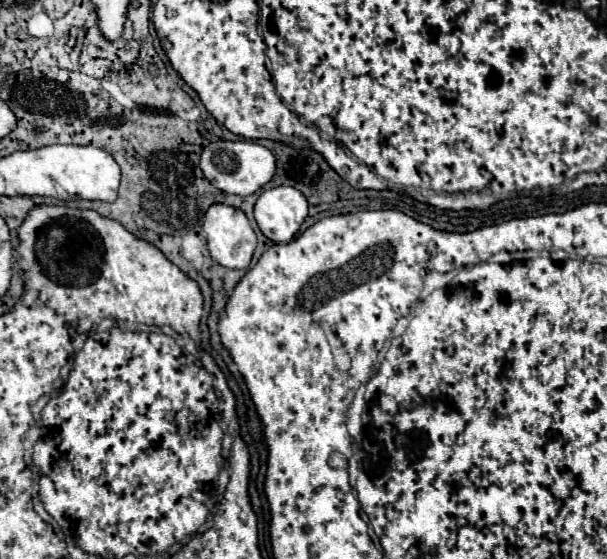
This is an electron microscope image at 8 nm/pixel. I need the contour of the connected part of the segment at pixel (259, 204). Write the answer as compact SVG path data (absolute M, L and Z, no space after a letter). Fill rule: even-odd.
M292 186L264 190L254 204L254 220L262 234L272 242L288 242L308 216L308 202Z

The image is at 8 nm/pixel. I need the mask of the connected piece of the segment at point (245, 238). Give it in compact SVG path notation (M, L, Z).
M212 204L204 216L202 230L208 242L208 252L220 266L232 268L232 270L248 268L254 248L256 248L256 234L242 210L236 210L226 204Z

